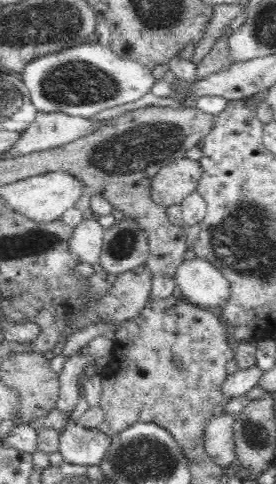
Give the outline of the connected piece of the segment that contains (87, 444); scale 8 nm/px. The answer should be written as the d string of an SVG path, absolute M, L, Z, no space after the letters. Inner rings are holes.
M69 422L69 427L60 433L60 452L65 462L83 465L100 465L111 447L114 436L107 435L98 429L86 429L79 424Z

